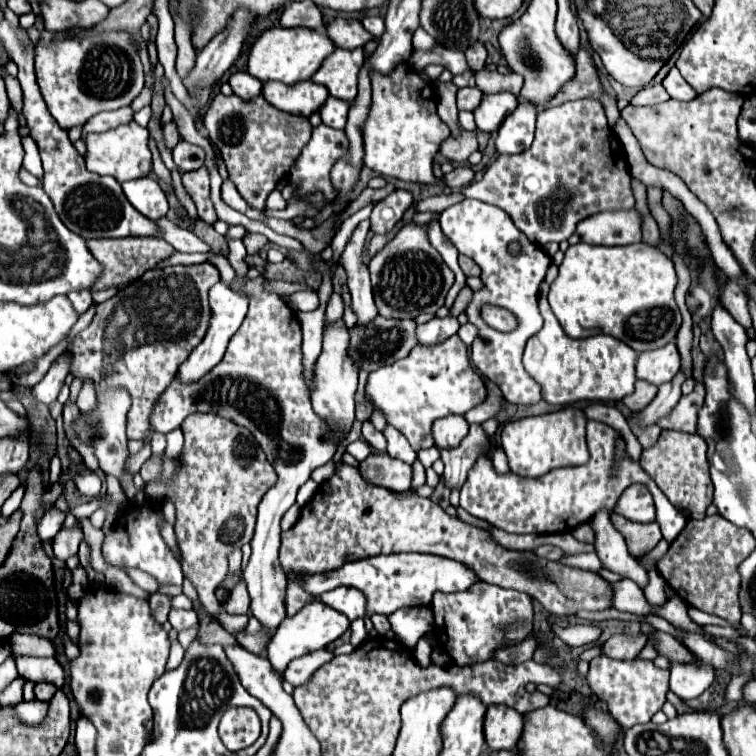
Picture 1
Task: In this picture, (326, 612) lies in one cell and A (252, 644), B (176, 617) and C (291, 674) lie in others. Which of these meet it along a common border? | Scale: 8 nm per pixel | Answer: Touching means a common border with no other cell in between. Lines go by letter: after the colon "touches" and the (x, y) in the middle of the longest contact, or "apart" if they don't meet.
A: touches (268, 643)
B: apart
C: touches (301, 656)

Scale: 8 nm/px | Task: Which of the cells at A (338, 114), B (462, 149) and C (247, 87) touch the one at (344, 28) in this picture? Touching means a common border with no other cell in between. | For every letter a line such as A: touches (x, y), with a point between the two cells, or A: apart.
A: apart
B: apart
C: apart

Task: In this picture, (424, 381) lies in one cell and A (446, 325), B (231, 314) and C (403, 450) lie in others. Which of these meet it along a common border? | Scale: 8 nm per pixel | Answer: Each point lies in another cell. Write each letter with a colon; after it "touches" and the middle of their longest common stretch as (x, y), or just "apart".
A: touches (437, 343)
B: apart
C: touches (404, 436)

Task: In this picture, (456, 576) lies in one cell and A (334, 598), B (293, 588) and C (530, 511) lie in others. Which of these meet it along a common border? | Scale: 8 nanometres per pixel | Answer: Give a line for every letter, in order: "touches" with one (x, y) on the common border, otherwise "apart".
A: touches (353, 587)
B: touches (307, 590)
C: apart

